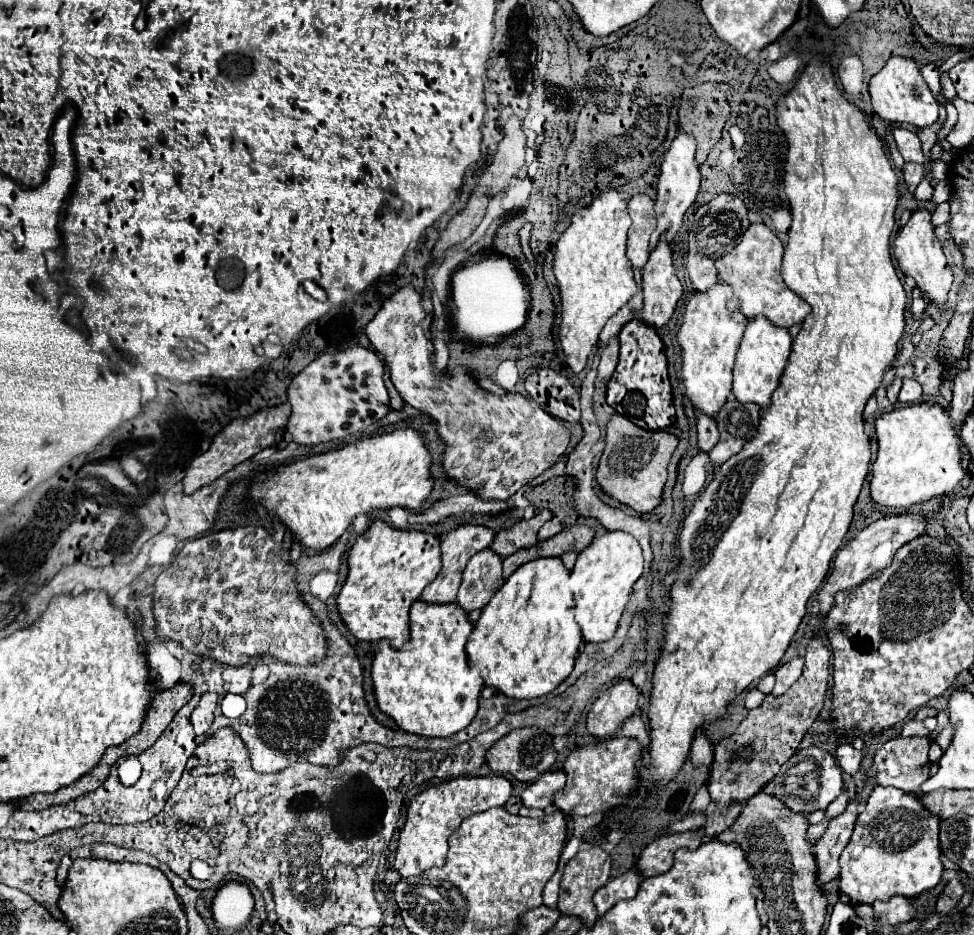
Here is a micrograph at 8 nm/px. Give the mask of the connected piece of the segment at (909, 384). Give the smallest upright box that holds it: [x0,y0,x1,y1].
[899,378,921,404]

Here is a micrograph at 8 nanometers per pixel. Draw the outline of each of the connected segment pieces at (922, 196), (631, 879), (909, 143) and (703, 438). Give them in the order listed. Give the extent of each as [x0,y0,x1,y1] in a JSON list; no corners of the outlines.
[[914,178,934,201],[593,868,643,916],[893,128,925,164],[697,414,719,452]]

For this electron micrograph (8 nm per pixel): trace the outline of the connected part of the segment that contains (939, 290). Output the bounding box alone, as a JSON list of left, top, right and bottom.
[893,208,953,304]

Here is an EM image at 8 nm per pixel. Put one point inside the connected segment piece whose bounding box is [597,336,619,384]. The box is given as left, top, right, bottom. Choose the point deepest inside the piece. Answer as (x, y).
(609, 356)

